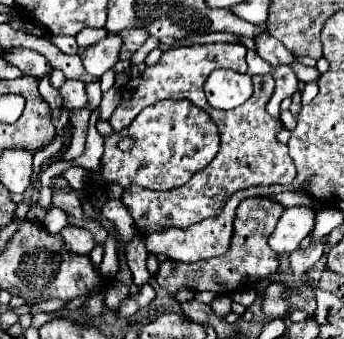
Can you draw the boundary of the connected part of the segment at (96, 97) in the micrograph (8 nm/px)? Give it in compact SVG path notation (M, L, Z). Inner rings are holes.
M94 82L86 85L86 93L88 96L87 107L94 111L100 106L102 100L102 91L100 89L100 82Z

